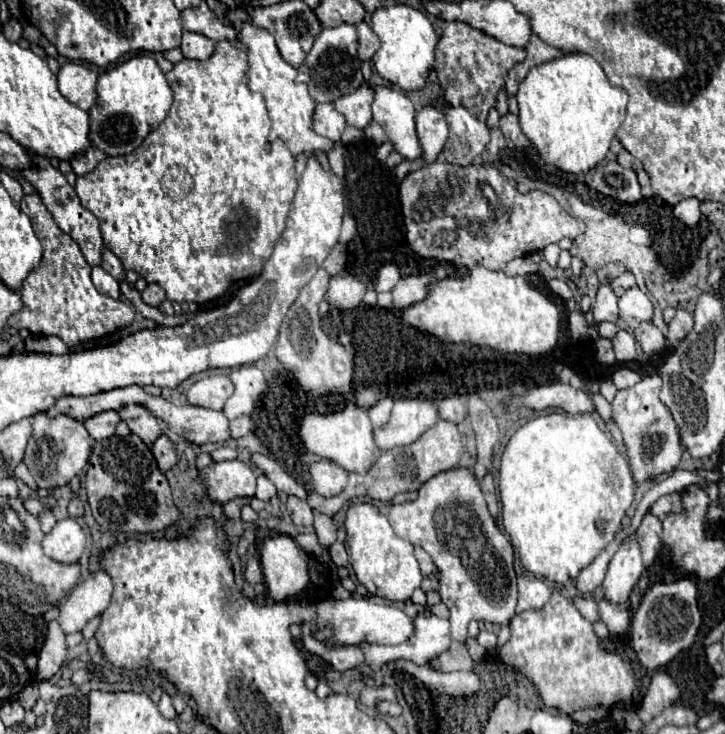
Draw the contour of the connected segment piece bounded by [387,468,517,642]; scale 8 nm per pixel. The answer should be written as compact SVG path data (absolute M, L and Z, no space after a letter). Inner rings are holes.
M467 468L447 470L427 480L415 502L391 506L389 524L397 536L427 550L441 574L439 596L451 612L453 640L467 640L467 624L471 620L493 622L505 626L515 616L517 584L513 570L513 546L495 526L481 488ZM501 544L503 544L503 576L501 576Z

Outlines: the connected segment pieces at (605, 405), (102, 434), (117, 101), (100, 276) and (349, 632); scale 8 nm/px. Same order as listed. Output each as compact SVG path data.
M587 393L589 397L592 399L592 401L595 404L596 411L599 413L599 415L603 418L605 422L610 422L612 419L612 411L611 411L611 405L601 394L599 393Z
M101 412L99 416L87 418L83 424L85 424L85 428L87 428L87 432L93 440L103 440L103 438L113 436L115 426L117 426L119 420L121 418L119 418L117 412Z
M135 56L121 66L115 66L99 76L97 102L89 110L91 142L107 156L131 154L145 136L155 130L169 114L173 104L173 90L169 88L163 70L153 56Z
M93 266L93 284L95 284L97 292L103 296L109 296L109 298L121 296L119 282L109 272L105 272L101 266Z
M365 598L325 600L317 604L317 626L333 626L333 636L327 640L331 646L353 646L363 640L375 644L403 644L415 632L413 618L395 606L373 604Z

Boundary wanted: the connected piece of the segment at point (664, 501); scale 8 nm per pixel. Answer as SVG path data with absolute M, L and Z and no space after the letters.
M675 492L675 494L667 494L667 496L661 496L653 506L651 506L651 514L657 516L657 518L665 518L669 512L677 512L681 510L681 496Z

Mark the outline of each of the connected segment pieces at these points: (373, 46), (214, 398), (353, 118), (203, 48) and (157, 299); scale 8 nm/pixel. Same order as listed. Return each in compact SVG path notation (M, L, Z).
M361 22L357 26L357 32L359 32L359 58L371 60L379 48L379 38L373 34L369 24L365 24L365 22Z
M217 374L217 376L207 376L199 382L195 382L189 388L189 404L193 406L203 406L203 408L213 408L213 410L223 410L227 398L233 394L235 386L229 376Z
M361 86L353 94L335 100L333 106L337 112L345 116L349 126L365 128L371 120L371 100L373 100L373 90L369 86Z
M183 32L183 44L181 44L181 52L185 54L185 58L193 58L193 60L207 60L213 56L215 52L215 42L209 40L203 34L195 34L195 32Z
M149 284L149 286L141 292L141 298L143 298L145 304L159 308L161 302L165 300L165 292L163 292L163 288L159 288L157 284Z

